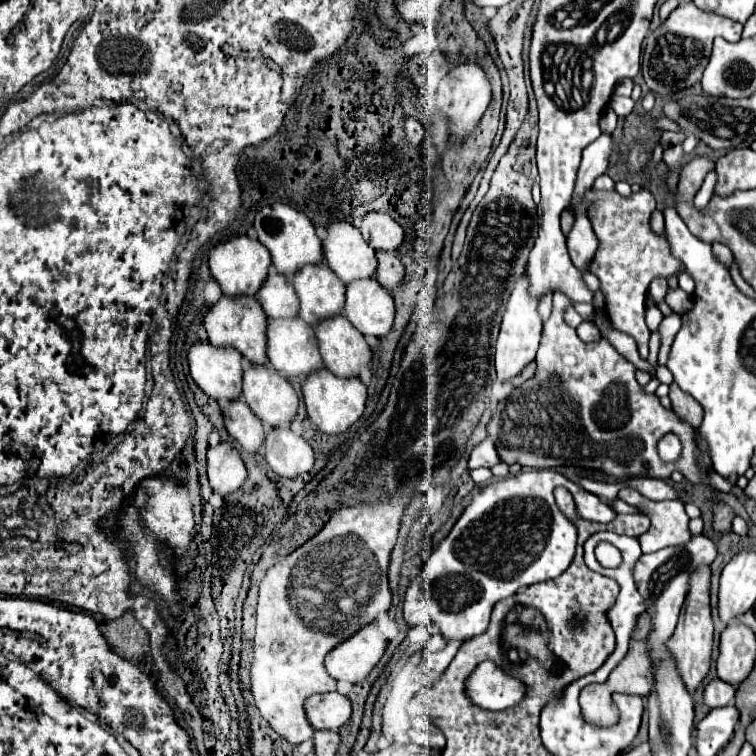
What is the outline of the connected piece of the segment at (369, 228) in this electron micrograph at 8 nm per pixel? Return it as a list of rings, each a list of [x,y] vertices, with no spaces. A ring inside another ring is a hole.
[[[368,213],[362,219],[360,231],[366,243],[376,251],[398,251],[404,241],[404,229],[384,213]]]

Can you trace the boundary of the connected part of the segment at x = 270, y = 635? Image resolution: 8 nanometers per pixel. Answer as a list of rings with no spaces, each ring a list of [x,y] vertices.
[[[394,497],[376,505],[342,507],[330,517],[320,533],[316,533],[308,543],[268,569],[260,585],[256,607],[254,661],[250,669],[252,693],[256,699],[256,707],[260,709],[268,725],[294,745],[312,739],[314,733],[304,711],[304,701],[314,693],[336,691],[336,681],[324,669],[324,657],[336,645],[358,633],[362,625],[366,627],[368,623],[376,621],[378,615],[388,613],[392,607],[388,565],[406,503],[408,497]]]

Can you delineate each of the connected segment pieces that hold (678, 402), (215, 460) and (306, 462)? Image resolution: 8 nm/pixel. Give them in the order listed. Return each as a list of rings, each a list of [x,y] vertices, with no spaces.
[[[676,383],[670,385],[670,401],[672,401],[672,409],[676,415],[684,417],[684,421],[688,421],[690,425],[700,425],[700,415],[702,415],[702,409],[700,405],[696,403],[696,399],[688,397],[688,393],[684,393]]]
[[[218,443],[208,449],[208,481],[210,487],[222,497],[244,485],[246,467],[240,453],[230,443]]]
[[[272,429],[264,441],[266,463],[270,469],[284,477],[296,479],[302,473],[308,473],[314,465],[312,447],[290,429]]]

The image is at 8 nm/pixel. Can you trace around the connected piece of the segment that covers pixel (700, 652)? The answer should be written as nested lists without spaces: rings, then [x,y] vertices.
[[[710,567],[698,569],[692,575],[690,581],[690,593],[684,601],[684,607],[680,611],[680,619],[676,625],[676,631],[672,633],[672,637],[666,641],[666,649],[674,655],[674,663],[678,669],[678,675],[682,677],[686,689],[690,693],[694,693],[700,683],[704,681],[708,669],[710,669],[710,661],[712,661],[712,641],[714,641],[714,623],[712,623],[712,607],[710,607]]]

